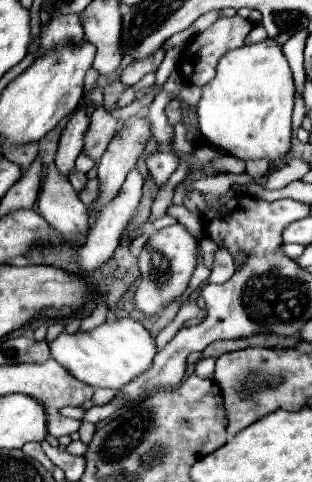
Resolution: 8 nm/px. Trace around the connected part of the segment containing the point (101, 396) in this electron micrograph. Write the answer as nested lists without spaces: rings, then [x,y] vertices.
[[[98,388],[94,392],[92,401],[95,405],[104,405],[111,401],[115,397],[116,393],[117,390]]]

